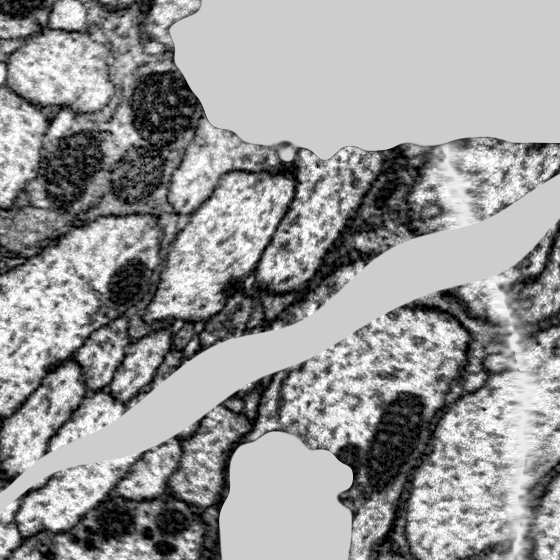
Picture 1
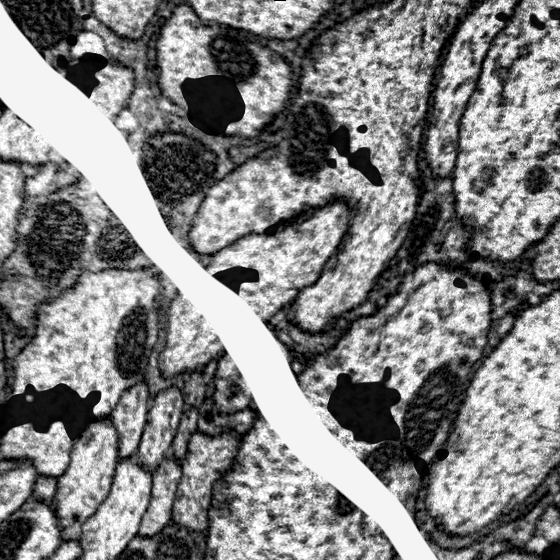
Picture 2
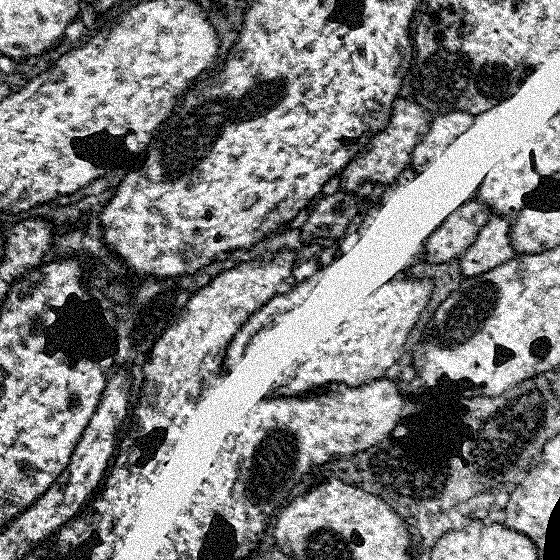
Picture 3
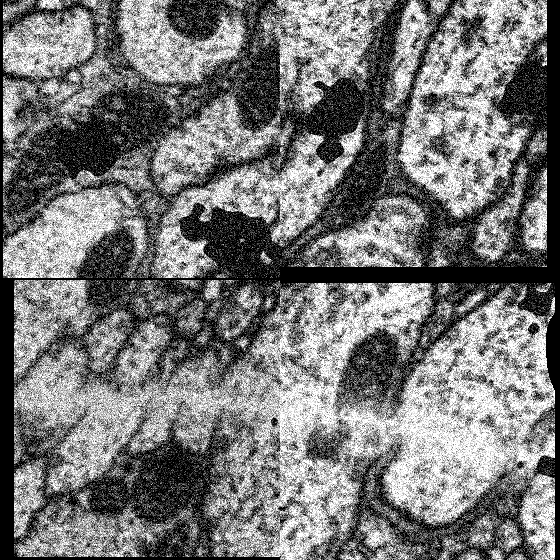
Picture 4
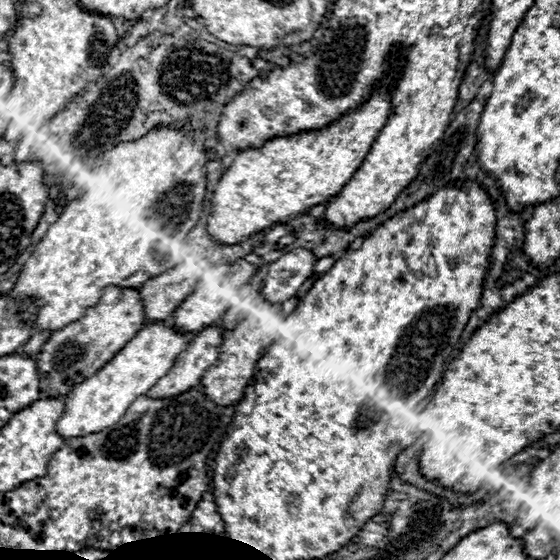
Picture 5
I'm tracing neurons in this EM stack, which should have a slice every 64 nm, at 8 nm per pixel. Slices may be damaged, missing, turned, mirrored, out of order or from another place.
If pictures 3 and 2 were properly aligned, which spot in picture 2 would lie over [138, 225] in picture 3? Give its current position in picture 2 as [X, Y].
[463, 293]

